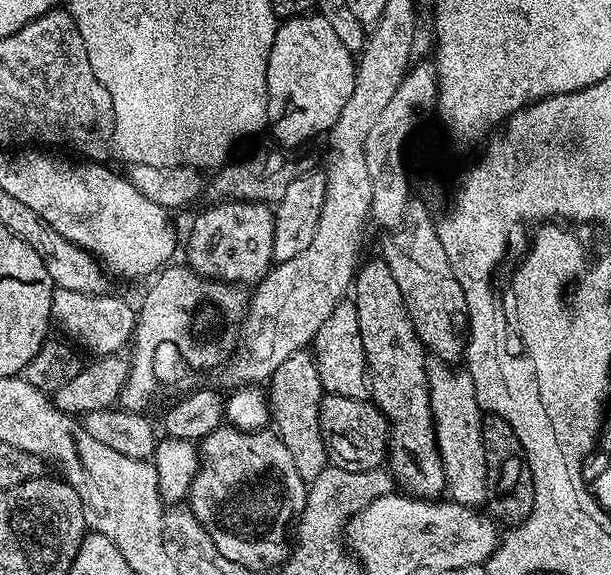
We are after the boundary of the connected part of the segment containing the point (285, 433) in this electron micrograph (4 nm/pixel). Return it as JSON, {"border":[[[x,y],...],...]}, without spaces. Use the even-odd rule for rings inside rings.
{"border":[[[306,348],[286,357],[270,376],[269,386],[269,402],[272,407],[299,406],[296,410],[272,409],[269,418],[273,423],[274,433],[279,435],[285,448],[289,448],[293,464],[297,464],[297,472],[303,481],[309,484],[317,476],[321,476],[321,472],[329,464],[325,440],[319,431],[319,411],[315,409],[321,404],[325,391],[321,384],[321,376],[317,372],[314,353]],[[307,406],[311,406],[311,410]]]}

